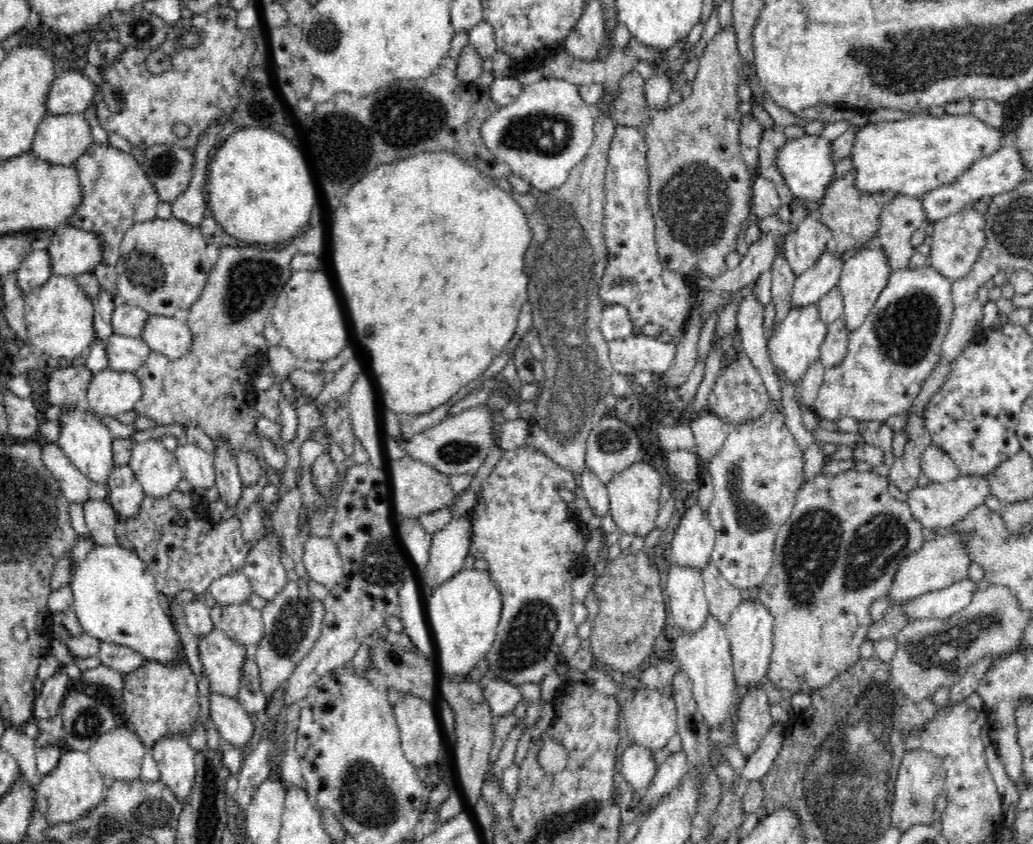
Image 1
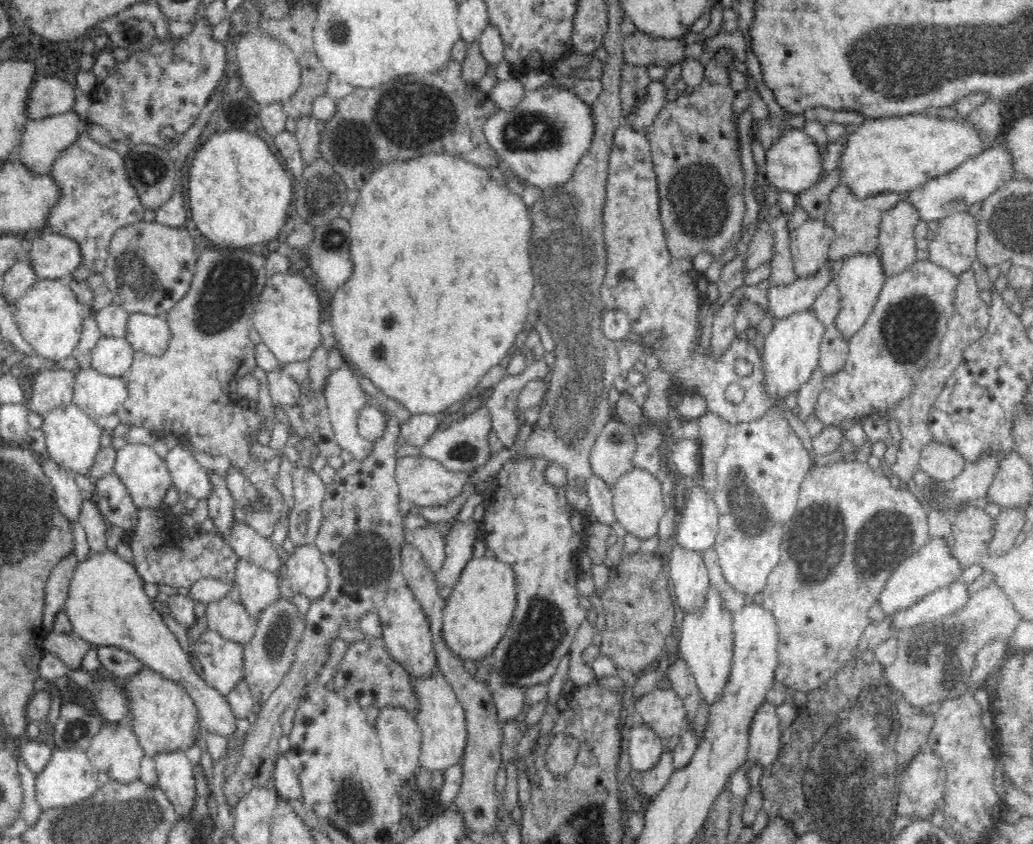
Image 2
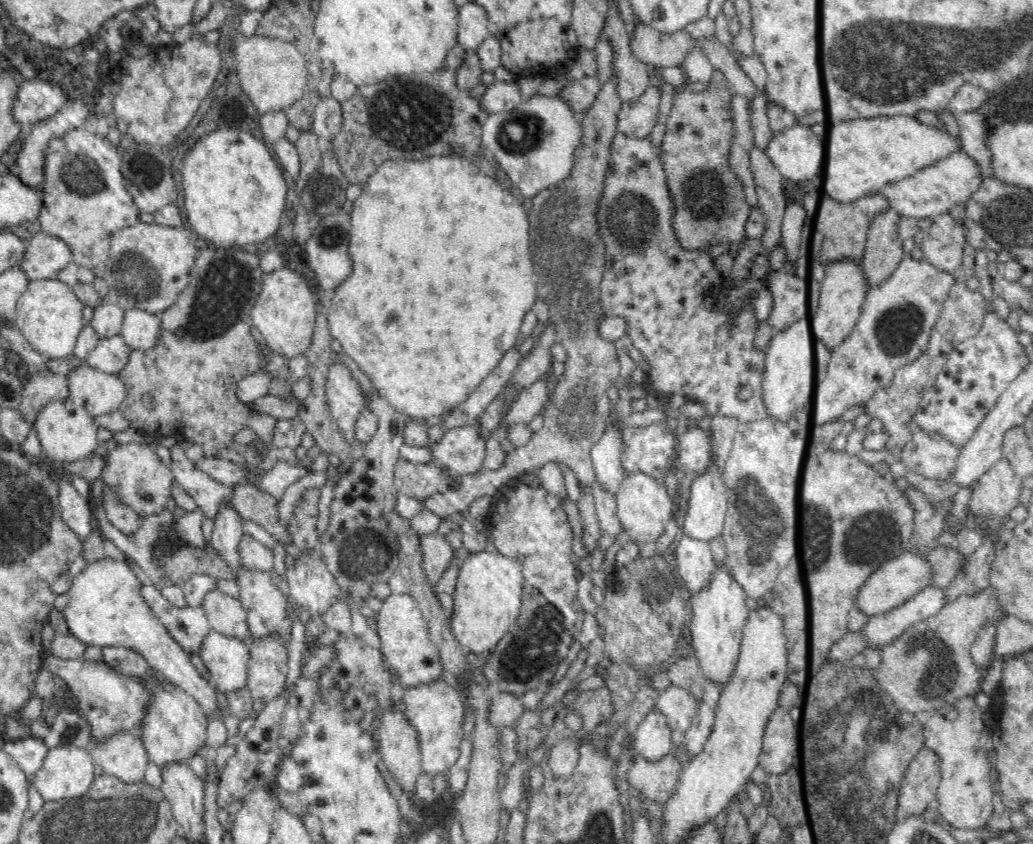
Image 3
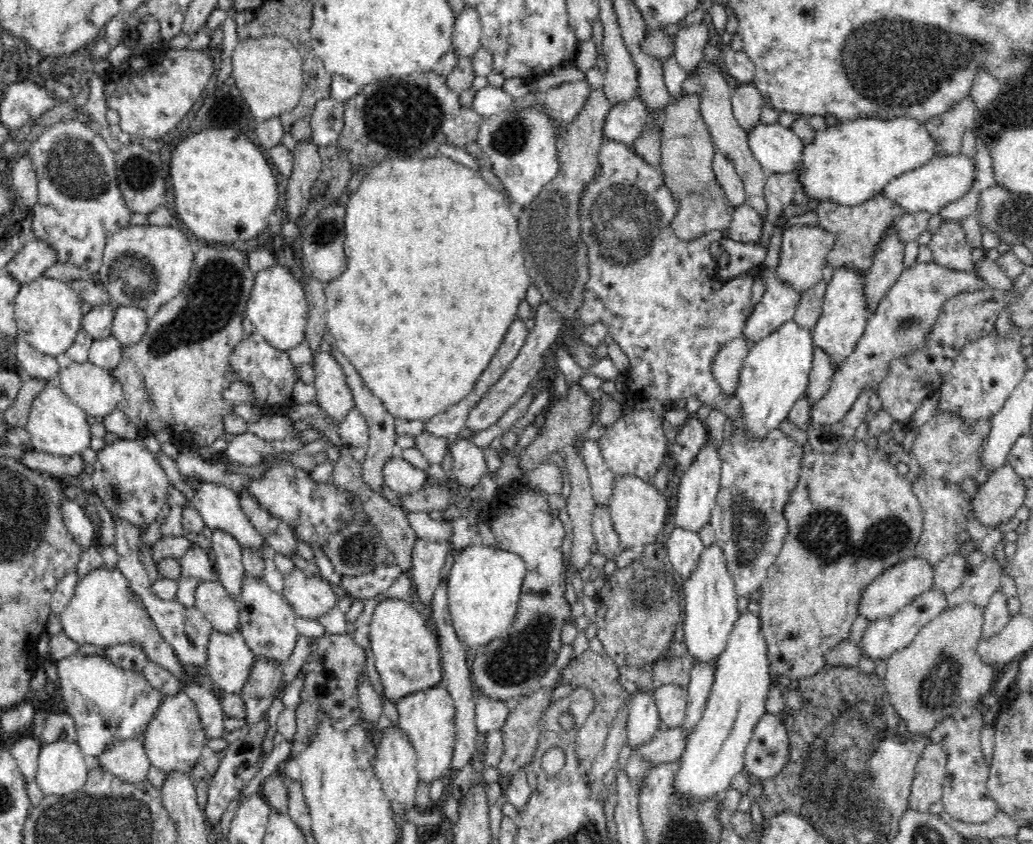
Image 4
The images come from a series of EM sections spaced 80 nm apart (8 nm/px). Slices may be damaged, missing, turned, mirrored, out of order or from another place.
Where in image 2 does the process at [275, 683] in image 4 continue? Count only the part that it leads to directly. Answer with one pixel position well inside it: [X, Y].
[268, 658]

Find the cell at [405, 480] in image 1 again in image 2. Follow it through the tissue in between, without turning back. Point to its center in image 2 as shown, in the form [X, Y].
[421, 481]

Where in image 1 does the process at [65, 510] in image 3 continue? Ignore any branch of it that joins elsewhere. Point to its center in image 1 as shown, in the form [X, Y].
[76, 488]

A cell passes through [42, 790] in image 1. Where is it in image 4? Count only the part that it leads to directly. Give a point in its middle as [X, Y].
[61, 769]

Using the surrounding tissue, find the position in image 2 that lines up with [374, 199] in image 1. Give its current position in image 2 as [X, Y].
[391, 195]

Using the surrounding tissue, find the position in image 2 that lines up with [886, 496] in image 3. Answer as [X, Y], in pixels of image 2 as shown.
[901, 496]

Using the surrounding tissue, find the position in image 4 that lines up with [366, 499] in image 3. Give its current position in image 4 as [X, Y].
[363, 499]

